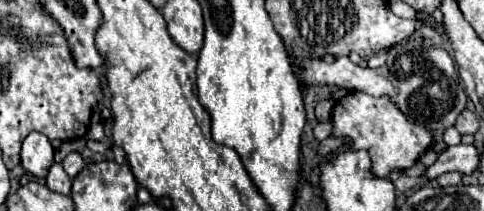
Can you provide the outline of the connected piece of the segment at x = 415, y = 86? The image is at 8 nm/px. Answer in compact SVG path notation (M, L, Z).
M419 40L393 46L387 54L387 64L381 68L361 68L353 64L347 56L335 58L335 62L331 64L327 64L325 60L307 58L307 60L299 60L297 66L303 68L303 72L299 74L299 80L309 86L335 84L351 92L357 90L371 96L389 96L411 122L427 128L433 134L431 148L435 152L441 152L447 148L447 144L443 142L443 132L455 124L457 116L465 110L465 104L467 104L467 96L451 56L445 50L423 48Z

